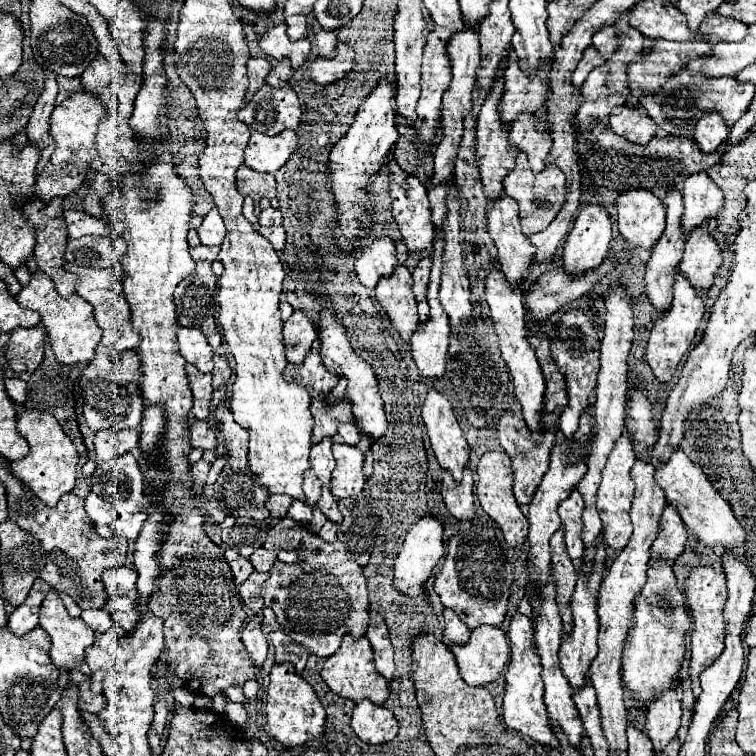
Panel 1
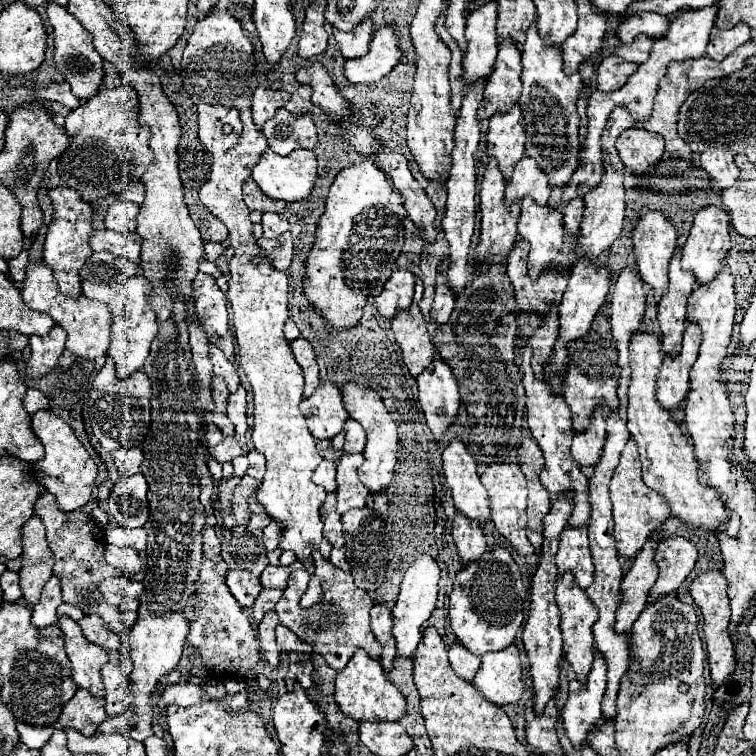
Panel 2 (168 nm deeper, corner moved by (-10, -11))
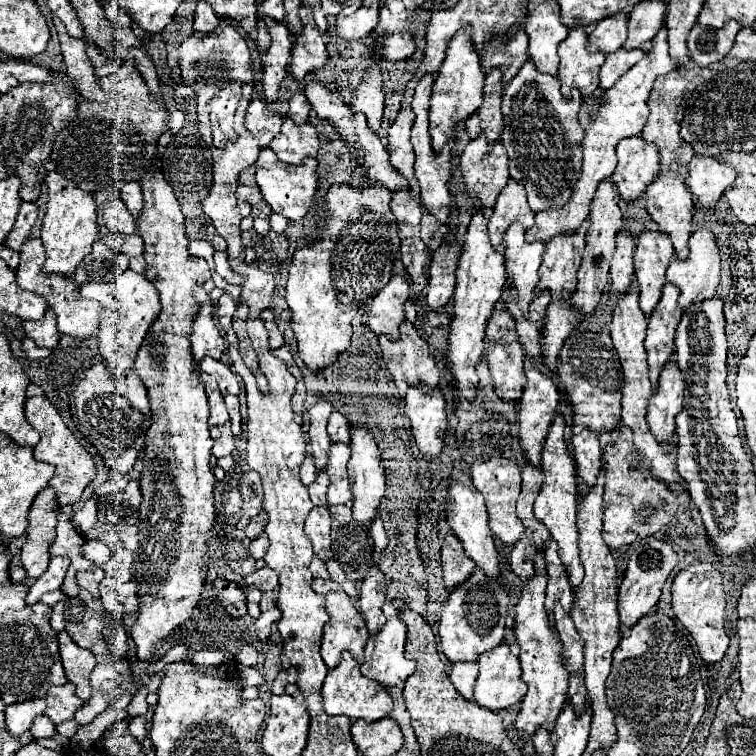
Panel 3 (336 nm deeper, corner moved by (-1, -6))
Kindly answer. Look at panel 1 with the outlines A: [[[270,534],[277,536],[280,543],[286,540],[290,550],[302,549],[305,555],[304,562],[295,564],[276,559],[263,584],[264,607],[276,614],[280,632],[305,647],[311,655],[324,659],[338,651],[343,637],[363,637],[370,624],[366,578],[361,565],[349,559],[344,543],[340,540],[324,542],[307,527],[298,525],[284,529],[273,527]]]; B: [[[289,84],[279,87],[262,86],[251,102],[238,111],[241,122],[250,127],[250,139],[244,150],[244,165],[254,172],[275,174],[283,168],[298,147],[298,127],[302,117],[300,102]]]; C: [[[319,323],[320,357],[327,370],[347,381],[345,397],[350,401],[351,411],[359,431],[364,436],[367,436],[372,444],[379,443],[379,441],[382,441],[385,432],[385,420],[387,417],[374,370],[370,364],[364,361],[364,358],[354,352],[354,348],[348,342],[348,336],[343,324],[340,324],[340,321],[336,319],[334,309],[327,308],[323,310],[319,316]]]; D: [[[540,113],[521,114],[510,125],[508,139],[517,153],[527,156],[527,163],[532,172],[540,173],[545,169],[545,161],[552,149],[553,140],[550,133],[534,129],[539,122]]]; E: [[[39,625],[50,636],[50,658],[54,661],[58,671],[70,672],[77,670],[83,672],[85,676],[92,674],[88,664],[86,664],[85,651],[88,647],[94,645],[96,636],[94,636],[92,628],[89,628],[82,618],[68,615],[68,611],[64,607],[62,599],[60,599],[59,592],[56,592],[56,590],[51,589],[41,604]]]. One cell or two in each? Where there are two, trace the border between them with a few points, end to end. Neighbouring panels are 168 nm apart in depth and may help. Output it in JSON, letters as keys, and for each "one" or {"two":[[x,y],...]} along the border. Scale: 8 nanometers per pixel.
{"A":"one","B":{"two":[[250,128],[270,136],[276,135],[284,129],[294,129],[296,131]]},"C":"one","D":"one","E":"one"}

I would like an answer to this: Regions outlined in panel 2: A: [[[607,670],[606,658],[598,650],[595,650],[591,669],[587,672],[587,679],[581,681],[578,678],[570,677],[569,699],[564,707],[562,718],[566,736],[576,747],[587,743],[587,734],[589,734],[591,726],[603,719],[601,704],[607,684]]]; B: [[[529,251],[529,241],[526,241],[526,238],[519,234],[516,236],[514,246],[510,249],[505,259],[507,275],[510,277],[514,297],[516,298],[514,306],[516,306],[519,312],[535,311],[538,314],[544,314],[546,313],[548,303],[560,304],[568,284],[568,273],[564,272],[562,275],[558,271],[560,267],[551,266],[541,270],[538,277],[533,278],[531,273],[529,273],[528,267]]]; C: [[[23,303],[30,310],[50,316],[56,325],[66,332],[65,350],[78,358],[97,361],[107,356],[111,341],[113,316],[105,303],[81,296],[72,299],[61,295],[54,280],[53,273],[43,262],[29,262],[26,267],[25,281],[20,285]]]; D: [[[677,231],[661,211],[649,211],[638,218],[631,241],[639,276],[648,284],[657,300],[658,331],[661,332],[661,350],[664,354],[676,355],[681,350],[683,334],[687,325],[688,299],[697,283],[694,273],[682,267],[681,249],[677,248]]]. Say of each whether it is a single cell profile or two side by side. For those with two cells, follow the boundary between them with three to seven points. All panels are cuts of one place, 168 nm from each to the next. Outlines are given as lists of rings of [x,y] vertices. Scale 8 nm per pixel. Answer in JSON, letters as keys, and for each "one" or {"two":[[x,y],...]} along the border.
{"A":"one","B":"one","C":"one","D":{"two":[[676,247],[668,263],[667,286],[658,299]]}}

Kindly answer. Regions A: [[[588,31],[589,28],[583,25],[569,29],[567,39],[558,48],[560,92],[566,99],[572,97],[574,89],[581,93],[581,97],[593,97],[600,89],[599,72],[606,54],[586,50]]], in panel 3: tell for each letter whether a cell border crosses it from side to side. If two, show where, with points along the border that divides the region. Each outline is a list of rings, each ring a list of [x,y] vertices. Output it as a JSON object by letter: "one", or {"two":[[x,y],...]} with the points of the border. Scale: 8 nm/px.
{"A":"one"}

